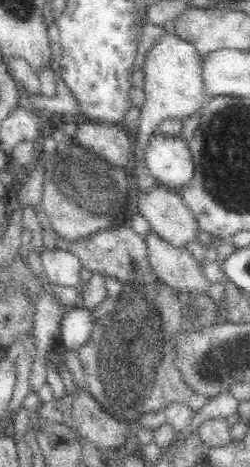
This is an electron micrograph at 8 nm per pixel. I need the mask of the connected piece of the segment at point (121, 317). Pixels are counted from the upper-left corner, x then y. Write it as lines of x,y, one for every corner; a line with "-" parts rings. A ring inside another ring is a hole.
159,278
147,285
122,284
122,291
118,299
113,303
114,308
110,309
100,317
93,320
93,328
84,341
84,345
76,352
79,354
80,364
85,373
85,382
88,384
90,393
106,412
124,419
128,423
138,421
143,415
152,411
164,410
170,403
184,403
192,413
198,413
208,401
214,397
198,393
182,376
177,367
177,342
180,331
195,331
202,327
216,327
224,324
222,320
222,306
215,302
207,291
189,291
188,289
175,289
-
188,302
194,302
204,310
204,315
197,321
189,321
183,318
181,309

